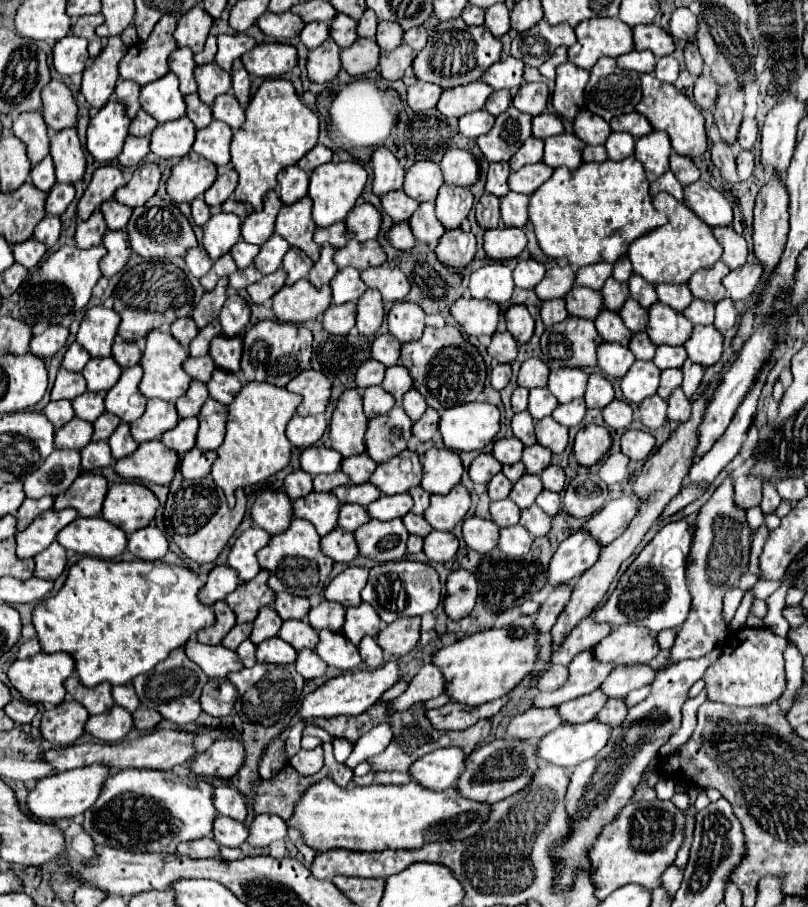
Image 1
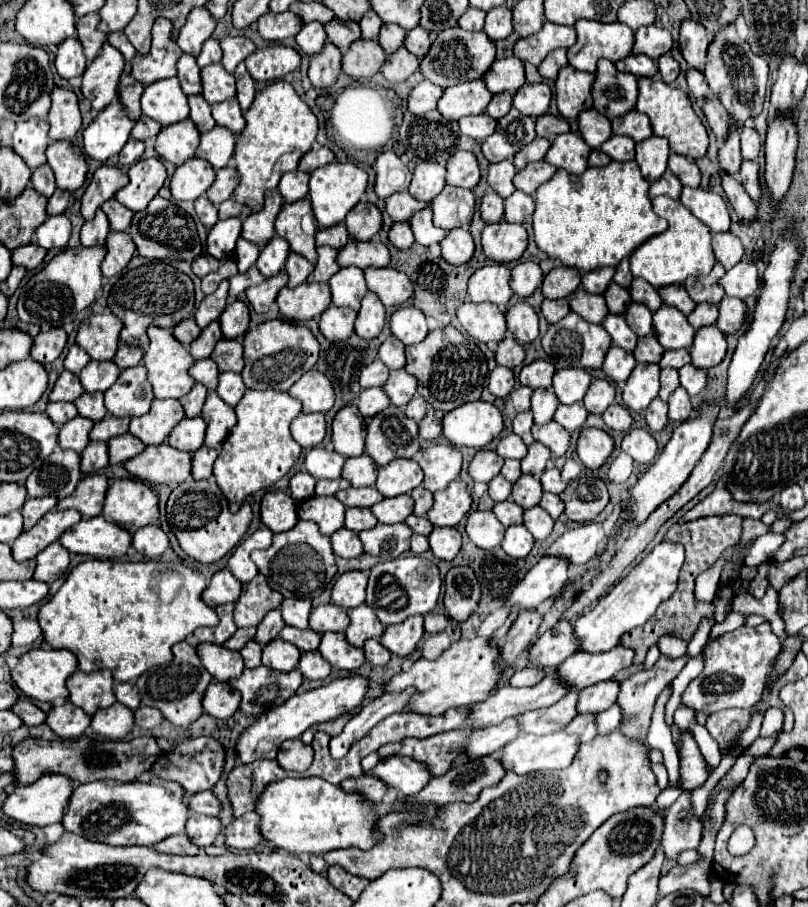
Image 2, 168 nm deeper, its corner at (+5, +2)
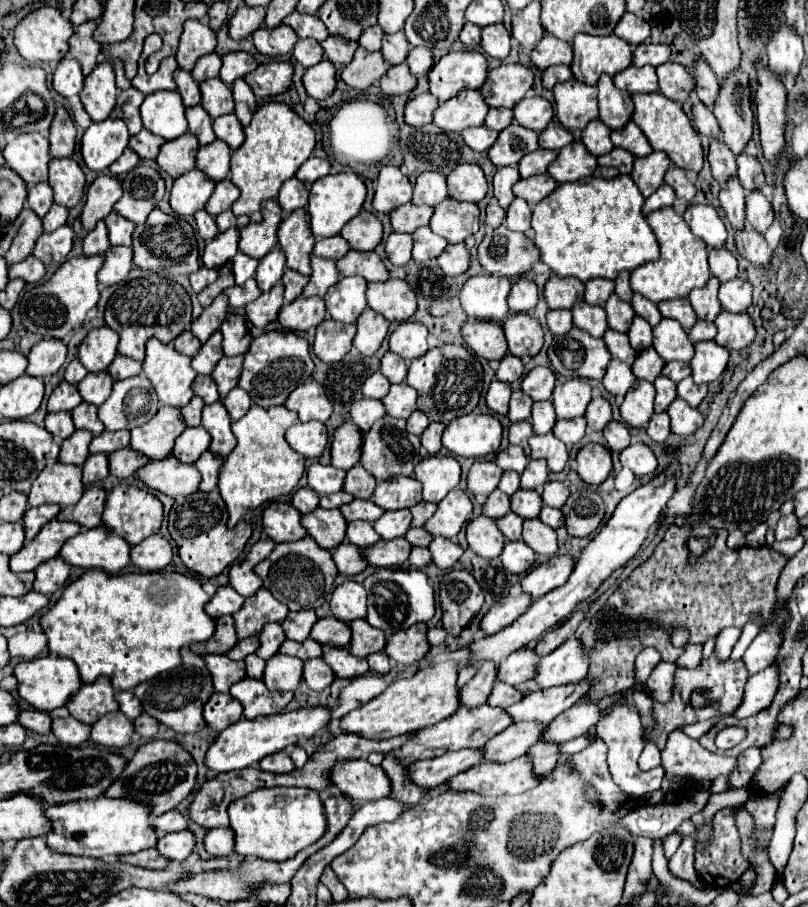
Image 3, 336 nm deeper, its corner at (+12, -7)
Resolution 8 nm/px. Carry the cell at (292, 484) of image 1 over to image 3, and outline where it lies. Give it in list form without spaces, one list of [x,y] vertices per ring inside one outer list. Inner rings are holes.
[[[300,488],[300,490],[296,490],[296,494],[292,498],[292,504],[294,504],[294,508],[298,512],[306,514],[306,512],[310,512],[310,510],[314,510],[318,506],[318,500],[320,498],[318,498],[316,492],[312,492],[310,488]]]

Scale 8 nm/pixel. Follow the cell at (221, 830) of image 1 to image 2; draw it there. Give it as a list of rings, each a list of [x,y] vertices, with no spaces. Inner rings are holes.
[[[189,815],[185,833],[197,847],[207,847],[217,843],[221,839],[223,829],[217,817],[207,817],[207,815]]]

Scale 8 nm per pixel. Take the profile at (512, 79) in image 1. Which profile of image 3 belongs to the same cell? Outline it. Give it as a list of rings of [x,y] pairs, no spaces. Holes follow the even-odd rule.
[[[500,64],[488,72],[480,92],[492,108],[512,108],[532,88],[532,82],[534,74],[530,68],[522,64]]]

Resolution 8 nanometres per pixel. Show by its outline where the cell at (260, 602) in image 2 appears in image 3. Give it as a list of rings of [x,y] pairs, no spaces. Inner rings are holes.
[[[266,588],[244,600],[244,606],[234,614],[236,632],[240,638],[256,636],[266,622],[282,622],[288,608],[278,602]]]

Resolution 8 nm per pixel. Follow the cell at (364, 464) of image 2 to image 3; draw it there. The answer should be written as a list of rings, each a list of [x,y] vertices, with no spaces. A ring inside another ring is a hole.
[[[356,464],[346,472],[344,492],[350,492],[354,498],[370,498],[374,488],[376,488],[376,480],[360,464]]]

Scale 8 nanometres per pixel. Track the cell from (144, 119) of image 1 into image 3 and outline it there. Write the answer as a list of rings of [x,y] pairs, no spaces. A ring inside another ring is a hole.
[[[140,130],[138,134],[130,136],[130,150],[134,150],[140,158],[156,158],[162,144],[164,144],[164,138],[148,130]]]

